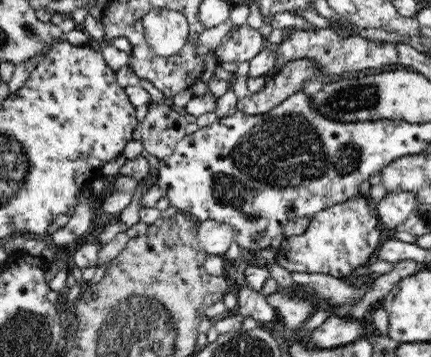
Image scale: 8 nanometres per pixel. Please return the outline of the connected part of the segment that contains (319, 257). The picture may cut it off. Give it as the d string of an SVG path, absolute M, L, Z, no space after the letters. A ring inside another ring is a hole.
M348 198L342 204L320 210L311 219L308 230L299 235L285 236L277 248L276 262L289 272L329 274L342 279L373 259L382 229L369 198Z

